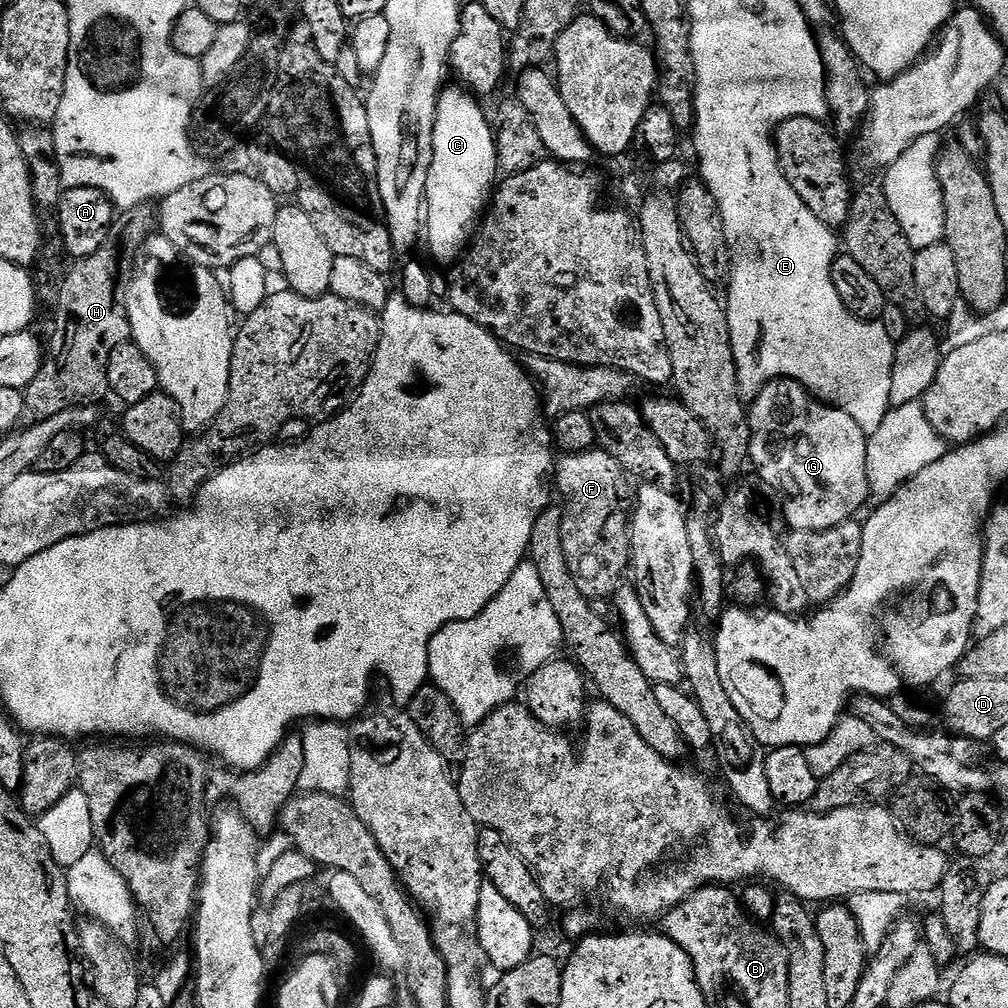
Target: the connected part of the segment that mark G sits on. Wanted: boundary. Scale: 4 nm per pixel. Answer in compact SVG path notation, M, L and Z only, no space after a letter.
M771 380L751 401L748 425L752 435L748 451L751 467L756 467L762 483L769 484L784 499L784 520L792 532L822 532L842 526L864 503L869 503L868 437L850 414L823 404L797 380Z

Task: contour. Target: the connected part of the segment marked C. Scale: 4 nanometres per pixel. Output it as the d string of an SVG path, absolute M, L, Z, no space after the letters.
M445 87L436 102L432 161L424 191L428 248L438 263L449 266L455 265L471 245L482 223L480 215L483 212L485 215L494 195L498 177L493 125L489 117L488 120L484 117L481 101L463 87L455 87Z

